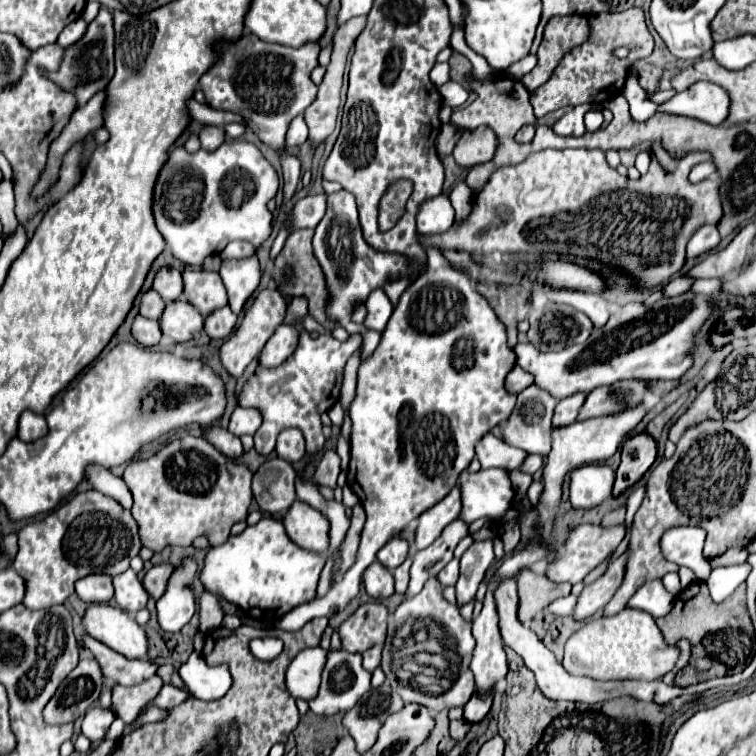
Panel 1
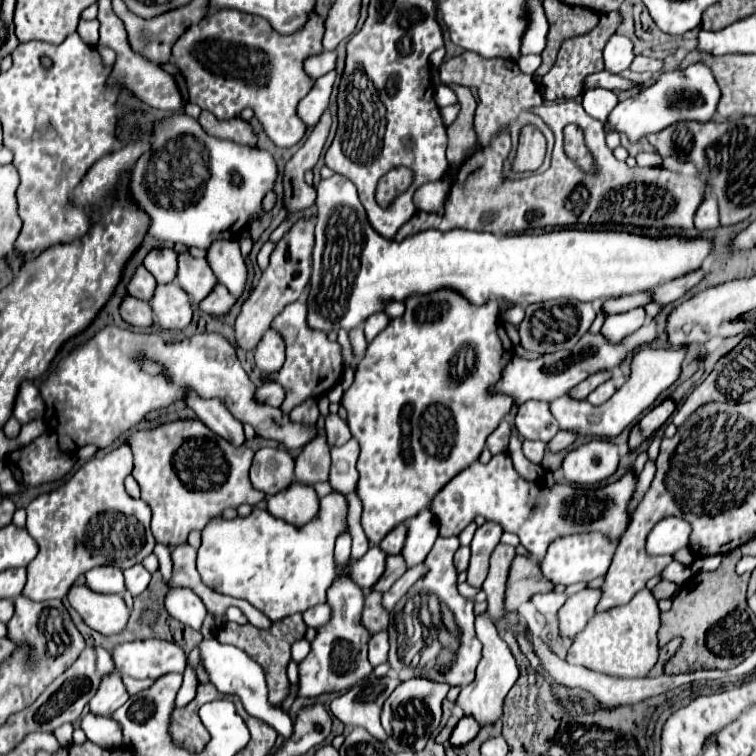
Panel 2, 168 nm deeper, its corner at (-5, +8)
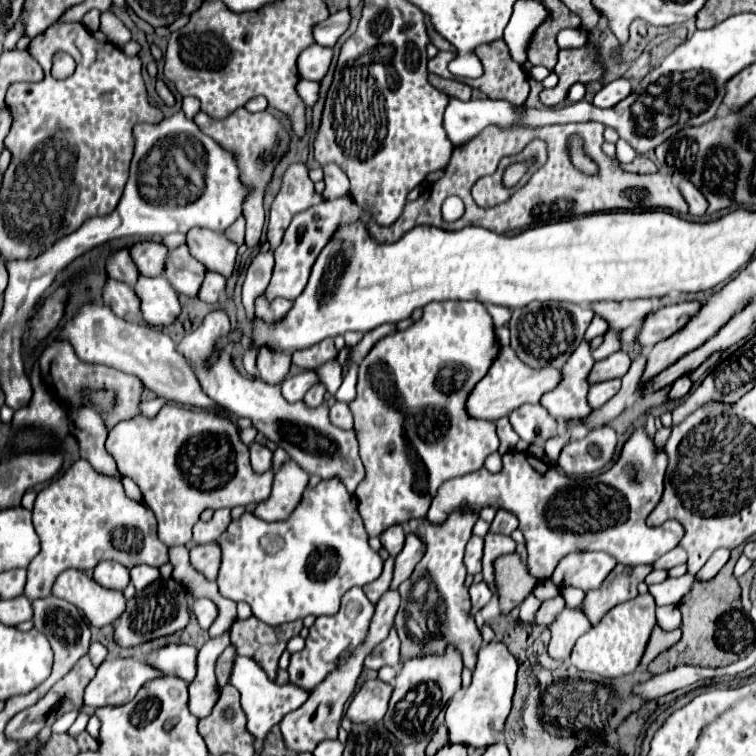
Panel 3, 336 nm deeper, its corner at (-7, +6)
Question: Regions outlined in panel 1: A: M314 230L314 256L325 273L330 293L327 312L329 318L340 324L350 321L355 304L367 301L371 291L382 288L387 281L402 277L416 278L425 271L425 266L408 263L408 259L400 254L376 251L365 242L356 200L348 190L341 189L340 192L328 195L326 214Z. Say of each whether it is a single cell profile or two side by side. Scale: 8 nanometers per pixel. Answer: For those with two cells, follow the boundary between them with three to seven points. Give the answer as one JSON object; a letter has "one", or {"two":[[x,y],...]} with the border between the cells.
{"A":"one"}

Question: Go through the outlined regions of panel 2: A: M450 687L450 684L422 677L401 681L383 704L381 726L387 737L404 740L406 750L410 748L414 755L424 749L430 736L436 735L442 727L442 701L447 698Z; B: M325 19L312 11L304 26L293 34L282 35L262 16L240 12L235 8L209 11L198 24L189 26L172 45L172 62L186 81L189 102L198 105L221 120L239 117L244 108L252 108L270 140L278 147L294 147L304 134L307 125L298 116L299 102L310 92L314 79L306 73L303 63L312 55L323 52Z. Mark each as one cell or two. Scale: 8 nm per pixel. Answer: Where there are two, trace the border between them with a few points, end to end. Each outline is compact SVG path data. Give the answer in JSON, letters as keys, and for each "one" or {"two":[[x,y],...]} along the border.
{"A":"one","B":"one"}

